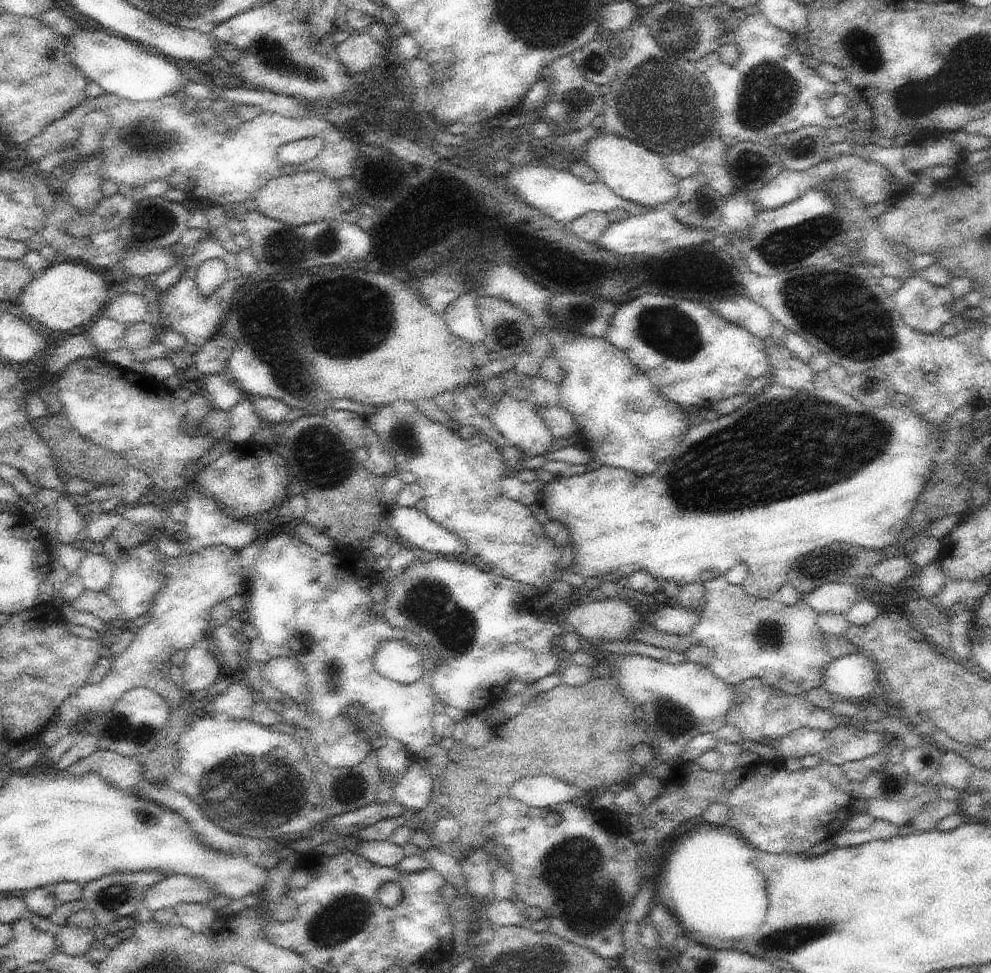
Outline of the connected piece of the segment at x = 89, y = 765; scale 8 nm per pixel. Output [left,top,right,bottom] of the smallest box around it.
[67,750,144,791]

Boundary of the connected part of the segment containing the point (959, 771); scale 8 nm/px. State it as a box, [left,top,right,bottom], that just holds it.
[937,750,975,794]

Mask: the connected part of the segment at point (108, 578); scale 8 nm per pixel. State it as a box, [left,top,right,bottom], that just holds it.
[78,553,114,592]

